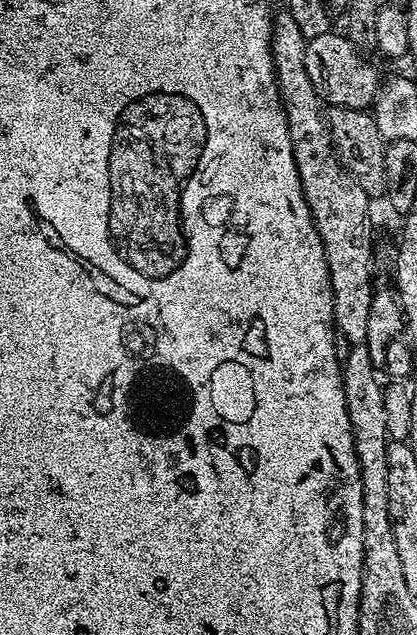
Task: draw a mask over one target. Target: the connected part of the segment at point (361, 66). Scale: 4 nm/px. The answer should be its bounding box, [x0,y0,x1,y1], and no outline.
[305,32,383,111]

